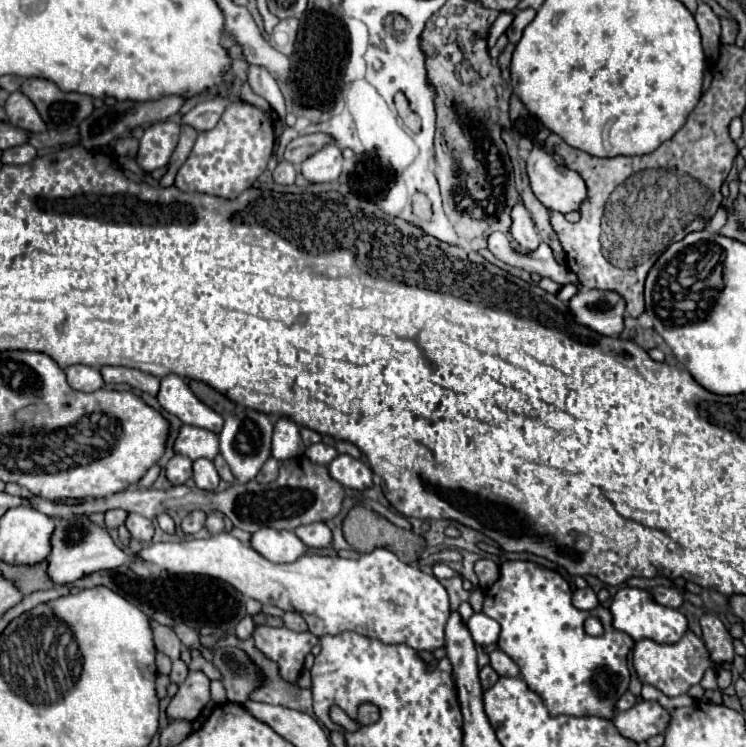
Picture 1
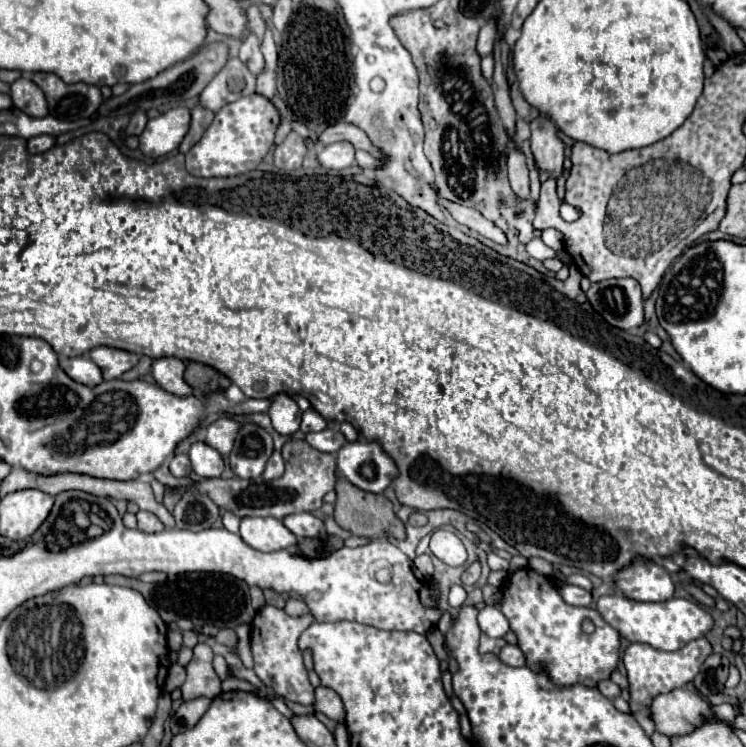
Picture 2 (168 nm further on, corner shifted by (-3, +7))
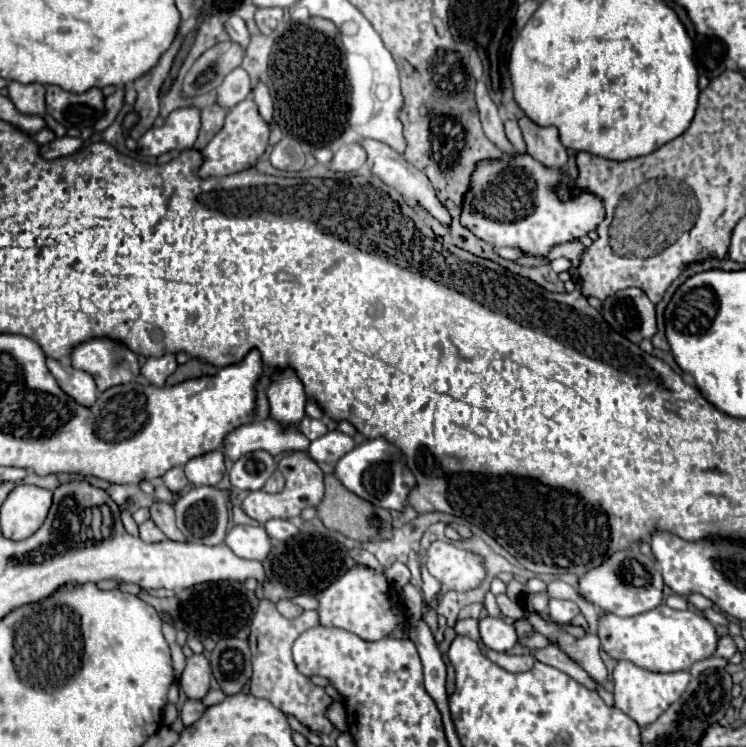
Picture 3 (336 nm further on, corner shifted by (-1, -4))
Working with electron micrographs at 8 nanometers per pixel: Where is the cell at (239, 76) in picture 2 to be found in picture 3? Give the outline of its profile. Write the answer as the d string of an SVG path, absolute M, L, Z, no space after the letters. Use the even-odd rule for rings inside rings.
M235 68L223 84L217 88L217 104L221 108L233 108L251 94L251 80L243 68Z

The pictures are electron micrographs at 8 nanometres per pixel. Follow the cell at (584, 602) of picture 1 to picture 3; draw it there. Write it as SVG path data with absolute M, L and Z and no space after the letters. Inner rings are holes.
M551 598L549 606L547 606L547 612L549 612L553 622L567 624L579 614L579 606L575 602L571 602L571 600L555 600L555 598Z

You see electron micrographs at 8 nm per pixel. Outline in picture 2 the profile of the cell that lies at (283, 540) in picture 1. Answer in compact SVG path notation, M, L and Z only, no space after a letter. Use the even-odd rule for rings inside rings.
M243 517L239 535L257 551L281 551L297 545L297 537L275 517Z

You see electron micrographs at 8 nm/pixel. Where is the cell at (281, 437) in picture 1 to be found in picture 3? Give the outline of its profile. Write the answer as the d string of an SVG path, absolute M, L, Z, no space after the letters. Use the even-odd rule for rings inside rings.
M291 370L271 376L267 398L269 398L271 418L279 422L283 428L295 428L305 416L303 408L305 408L307 396L303 392L303 384Z

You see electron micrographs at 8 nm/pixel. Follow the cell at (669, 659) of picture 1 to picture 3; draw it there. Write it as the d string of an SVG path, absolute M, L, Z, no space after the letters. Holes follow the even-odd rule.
M629 660L617 662L613 670L613 680L615 680L615 706L625 712L629 718L633 718L641 728L653 724L673 702L679 700L679 696L685 692L691 674L689 672L651 672L645 668L635 666Z

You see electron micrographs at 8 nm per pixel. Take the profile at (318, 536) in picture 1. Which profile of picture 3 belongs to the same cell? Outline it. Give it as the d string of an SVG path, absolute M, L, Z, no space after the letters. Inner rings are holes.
M269 520L269 524L265 524L265 530L273 540L291 540L299 532L297 526L293 526L289 520Z

